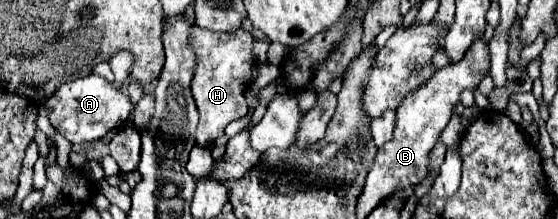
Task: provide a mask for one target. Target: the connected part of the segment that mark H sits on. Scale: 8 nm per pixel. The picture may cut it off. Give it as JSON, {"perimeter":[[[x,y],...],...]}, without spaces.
{"perimeter":[[[195,26],[191,32],[191,44],[197,54],[197,68],[191,88],[201,116],[197,126],[197,144],[211,146],[211,142],[223,136],[223,130],[229,122],[239,120],[249,112],[245,102],[245,90],[251,86],[251,72],[257,66],[257,58],[253,54],[255,38],[243,28],[237,28],[233,32],[211,32]]]}

